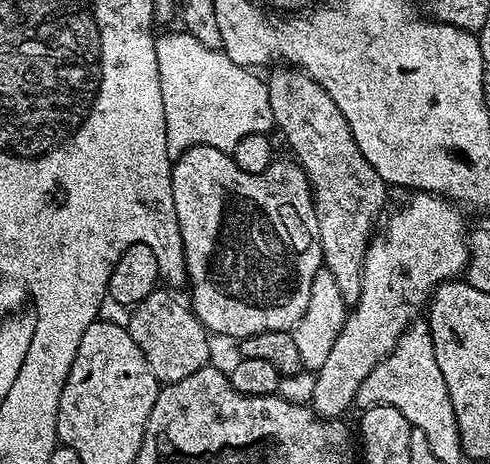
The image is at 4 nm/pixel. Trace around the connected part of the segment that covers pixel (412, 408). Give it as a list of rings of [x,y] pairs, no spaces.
[[[429,324],[422,331],[424,335],[418,335],[418,349],[416,351],[394,351],[387,353],[380,364],[372,367],[372,371],[364,383],[360,383],[360,389],[356,398],[357,404],[363,410],[372,408],[373,405],[391,405],[400,410],[404,419],[408,419],[411,427],[424,431],[424,435],[442,435],[444,445],[450,445],[452,437],[460,437],[460,427],[456,419],[456,411],[452,411],[452,399],[448,395],[448,383],[444,383],[444,375],[440,372],[440,366],[436,363],[436,351],[432,341],[428,341],[430,333]]]

